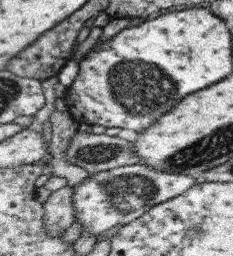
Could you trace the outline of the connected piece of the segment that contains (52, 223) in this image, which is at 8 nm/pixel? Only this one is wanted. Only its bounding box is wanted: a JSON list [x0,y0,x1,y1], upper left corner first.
[42,185,74,238]

